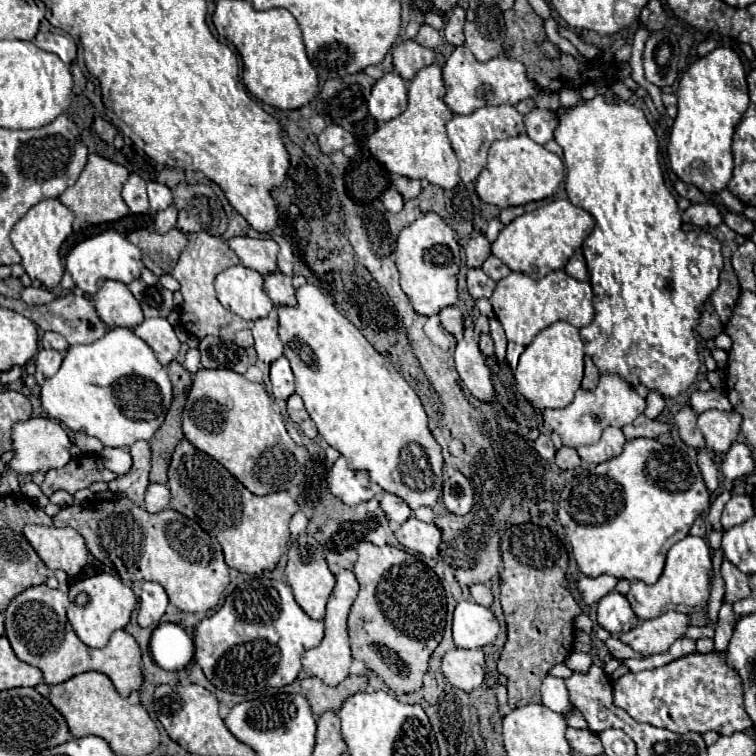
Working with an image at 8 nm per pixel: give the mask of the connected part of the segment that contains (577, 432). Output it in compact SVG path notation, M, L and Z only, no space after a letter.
M602 375L600 383L594 391L578 389L574 401L564 409L546 409L544 421L550 425L552 431L556 431L566 447L580 447L580 445L592 445L600 439L600 433L614 425L624 427L632 423L640 413L644 413L646 401L630 389L630 385L620 379L618 375Z

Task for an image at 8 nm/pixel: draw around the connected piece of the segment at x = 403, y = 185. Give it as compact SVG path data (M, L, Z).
M400 177L396 181L396 189L400 191L400 195L404 199L414 199L420 195L420 181L416 179L408 179L408 177Z

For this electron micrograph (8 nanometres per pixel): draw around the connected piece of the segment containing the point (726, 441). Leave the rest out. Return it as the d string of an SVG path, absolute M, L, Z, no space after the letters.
M710 409L698 415L698 427L706 439L706 447L714 453L726 453L736 441L742 417L736 411Z

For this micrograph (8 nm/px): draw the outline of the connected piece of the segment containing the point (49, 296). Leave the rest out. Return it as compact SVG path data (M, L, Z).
M26 287L22 291L22 299L28 305L46 305L46 303L54 301L56 295L50 289L46 289L46 287Z

